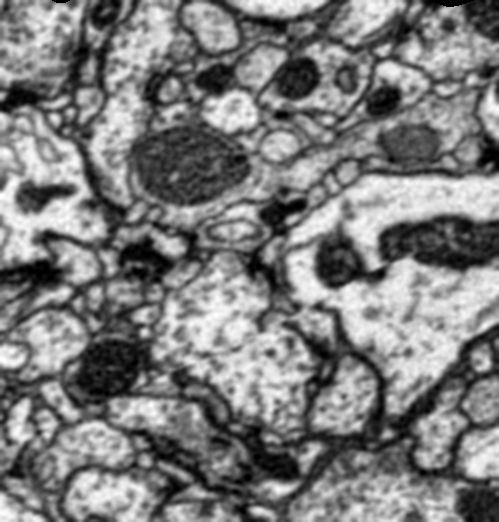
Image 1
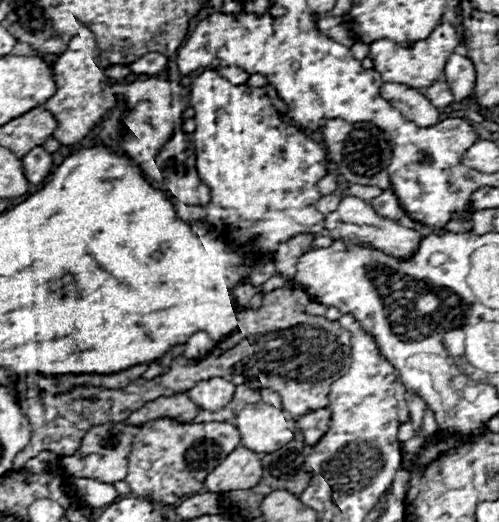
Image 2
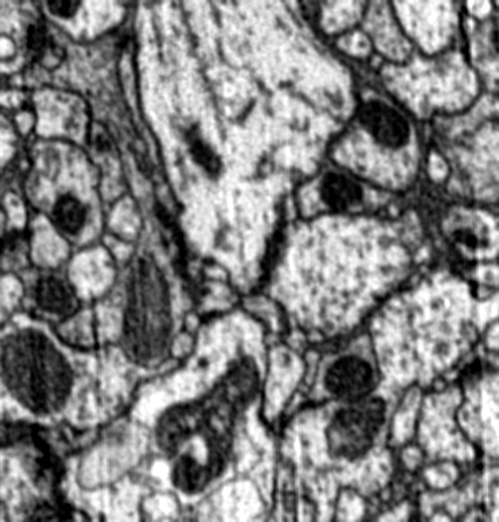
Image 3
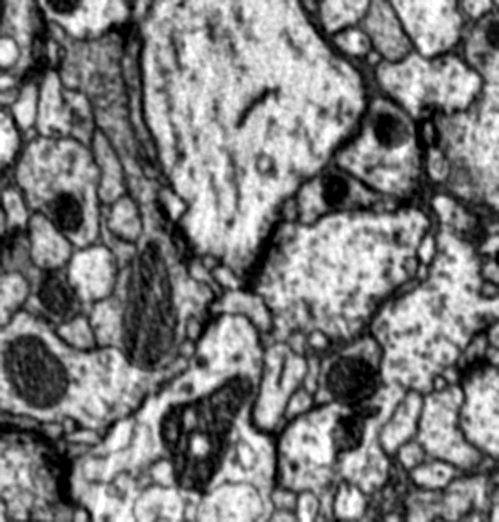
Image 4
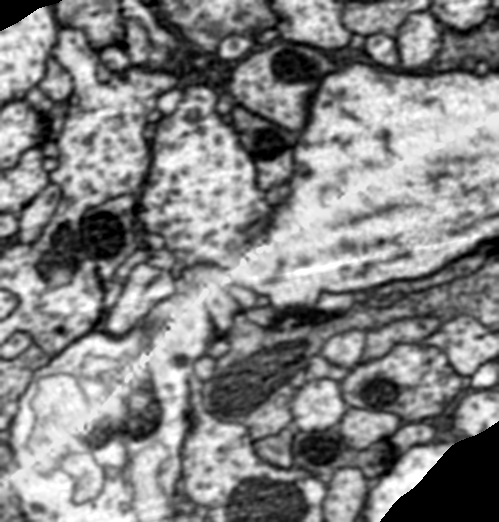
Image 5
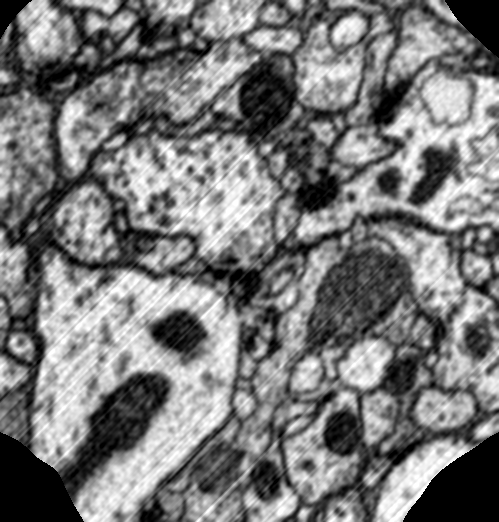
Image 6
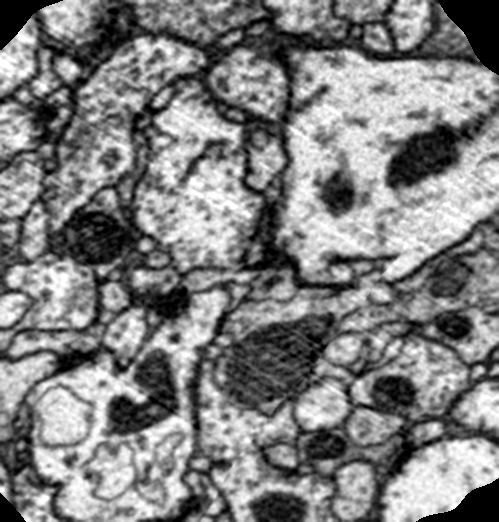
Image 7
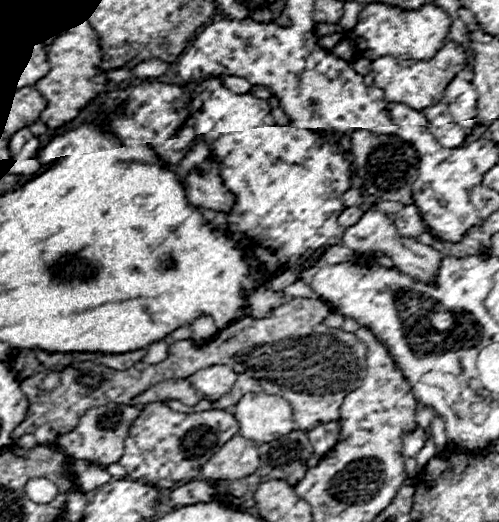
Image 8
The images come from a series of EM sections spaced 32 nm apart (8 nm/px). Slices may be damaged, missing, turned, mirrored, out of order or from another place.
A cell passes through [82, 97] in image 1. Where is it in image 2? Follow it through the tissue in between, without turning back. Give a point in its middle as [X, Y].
[405, 430]

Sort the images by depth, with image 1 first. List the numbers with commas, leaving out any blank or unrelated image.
1, 6, 7, 8, 2, 4, 5, 3

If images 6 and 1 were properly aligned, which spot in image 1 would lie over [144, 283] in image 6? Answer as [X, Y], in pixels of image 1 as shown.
[350, 316]

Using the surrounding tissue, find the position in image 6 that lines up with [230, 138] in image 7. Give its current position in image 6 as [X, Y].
[144, 216]

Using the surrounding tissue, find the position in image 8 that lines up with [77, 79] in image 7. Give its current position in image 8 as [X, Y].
[298, 22]

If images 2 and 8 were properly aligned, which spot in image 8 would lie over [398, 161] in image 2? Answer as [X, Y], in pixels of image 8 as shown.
[422, 177]

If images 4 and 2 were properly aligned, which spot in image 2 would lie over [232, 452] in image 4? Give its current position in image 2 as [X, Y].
[435, 272]

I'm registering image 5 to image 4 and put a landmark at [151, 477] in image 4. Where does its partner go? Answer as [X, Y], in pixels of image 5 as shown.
[113, 466]

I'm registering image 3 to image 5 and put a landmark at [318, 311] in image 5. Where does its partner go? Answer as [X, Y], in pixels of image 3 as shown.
[170, 221]

